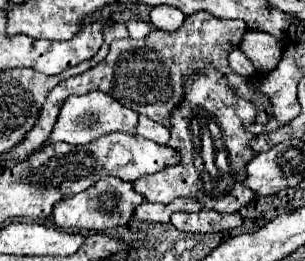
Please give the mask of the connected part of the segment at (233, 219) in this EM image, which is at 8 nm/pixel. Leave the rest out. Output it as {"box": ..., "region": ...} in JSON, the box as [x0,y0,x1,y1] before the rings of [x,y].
{"box":[172,210,242,232],"region":[[[202,210],[198,214],[176,212],[172,216],[172,224],[182,232],[224,232],[242,226],[242,216],[236,214],[220,214],[216,210]]]}

